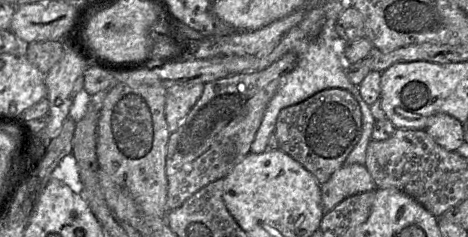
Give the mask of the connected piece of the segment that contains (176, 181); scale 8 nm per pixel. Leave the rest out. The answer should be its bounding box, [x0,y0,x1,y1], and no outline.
[165,51,297,212]

